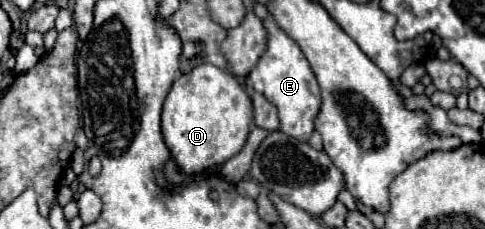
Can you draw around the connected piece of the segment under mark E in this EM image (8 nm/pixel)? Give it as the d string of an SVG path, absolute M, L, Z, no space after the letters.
M267 16L265 18L265 28L269 32L269 40L267 40L267 50L265 54L259 58L257 66L251 70L251 74L247 76L247 84L251 82L251 86L265 94L265 98L269 98L277 110L279 110L279 120L281 120L281 132L285 132L291 138L309 142L311 132L313 132L313 122L315 116L319 114L321 108L321 96L319 96L319 84L315 80L315 74L311 70L311 64L307 62L307 58L303 56L301 48L295 44L295 40L291 40L275 22L275 16Z

